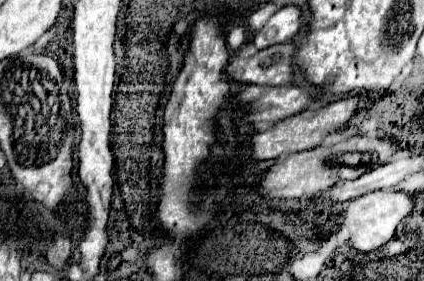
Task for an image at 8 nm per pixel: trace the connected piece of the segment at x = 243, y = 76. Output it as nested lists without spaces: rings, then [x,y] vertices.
[[[274,45],[254,53],[252,57],[234,57],[226,65],[226,77],[248,85],[286,85],[294,77],[294,45]]]

